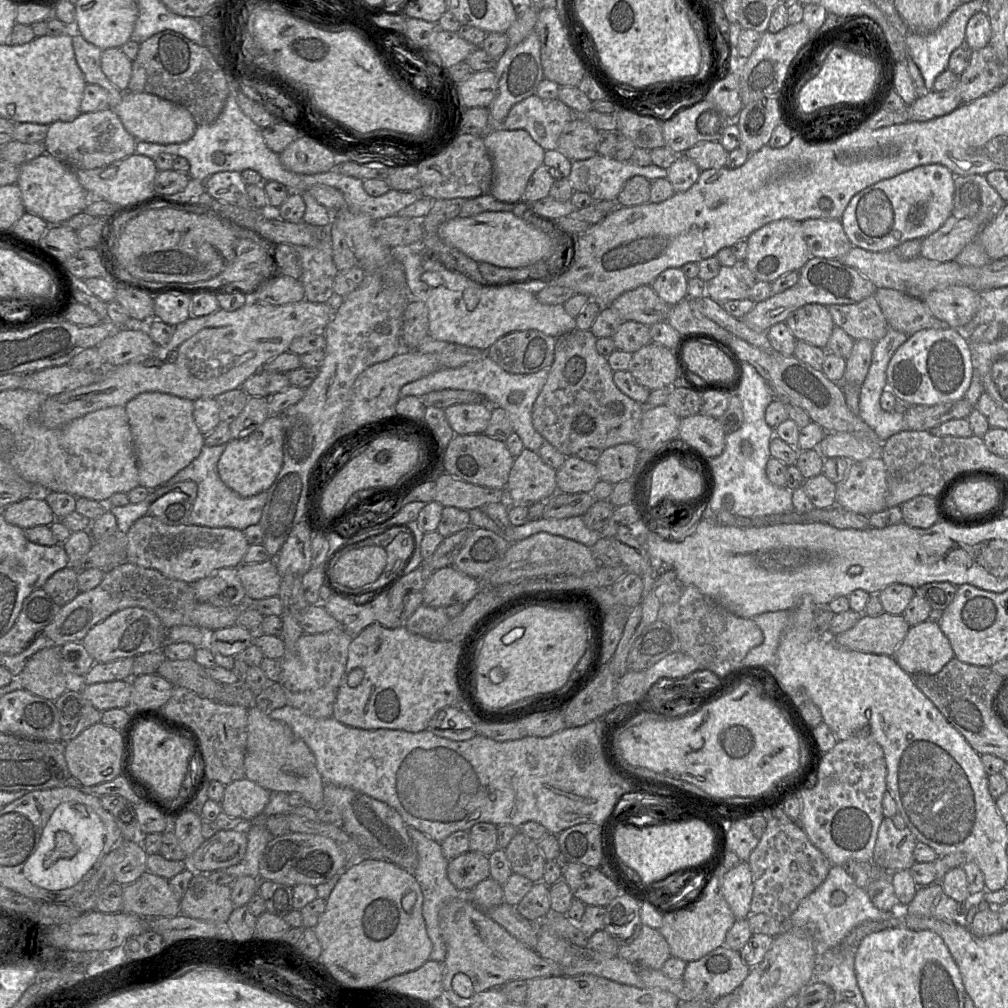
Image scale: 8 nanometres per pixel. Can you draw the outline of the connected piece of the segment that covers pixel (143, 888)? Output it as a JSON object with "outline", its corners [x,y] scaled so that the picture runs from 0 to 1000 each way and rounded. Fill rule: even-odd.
{"outline":[[[144,865],[122,881],[122,903],[143,911],[176,909],[179,892],[172,885],[168,873]]]}

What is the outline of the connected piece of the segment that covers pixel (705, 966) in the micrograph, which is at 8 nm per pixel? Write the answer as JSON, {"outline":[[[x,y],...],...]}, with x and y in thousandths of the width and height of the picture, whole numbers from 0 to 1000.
{"outline":[[[715,938],[691,953],[682,954],[678,966],[690,992],[709,994],[733,980],[744,964],[734,943]]]}

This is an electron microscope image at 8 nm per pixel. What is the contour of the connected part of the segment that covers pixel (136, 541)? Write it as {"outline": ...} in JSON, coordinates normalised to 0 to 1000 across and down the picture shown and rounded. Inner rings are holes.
{"outline":[[[144,511],[136,515],[125,529],[126,557],[143,563],[154,564],[163,571],[192,578],[219,563],[237,563],[241,559],[247,539],[241,527],[199,521],[167,521]]]}

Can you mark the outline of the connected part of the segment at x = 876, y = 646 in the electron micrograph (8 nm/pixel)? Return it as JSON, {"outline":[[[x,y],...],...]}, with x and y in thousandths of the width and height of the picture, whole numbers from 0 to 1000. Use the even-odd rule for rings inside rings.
{"outline":[[[879,607],[872,611],[855,610],[847,622],[826,634],[844,645],[887,652],[903,622],[895,610]]]}

